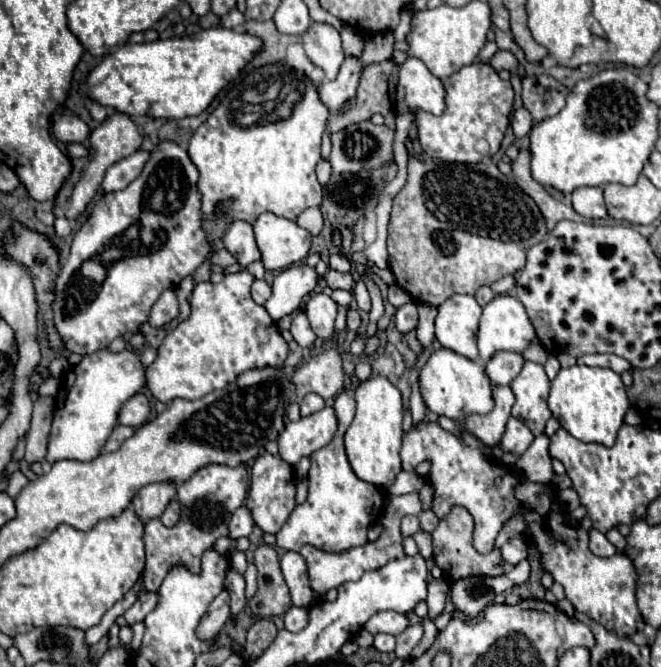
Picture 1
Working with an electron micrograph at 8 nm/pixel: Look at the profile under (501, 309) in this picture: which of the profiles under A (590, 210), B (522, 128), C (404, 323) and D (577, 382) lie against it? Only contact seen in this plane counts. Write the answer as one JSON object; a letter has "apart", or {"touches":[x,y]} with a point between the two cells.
{"A":"apart","B":"apart","C":"apart","D":"apart"}

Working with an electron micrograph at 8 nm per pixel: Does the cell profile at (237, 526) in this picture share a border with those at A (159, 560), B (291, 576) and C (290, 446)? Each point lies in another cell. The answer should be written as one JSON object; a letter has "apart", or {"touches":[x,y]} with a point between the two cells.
{"A":{"touches":[230,519]},"B":"apart","C":"apart"}

